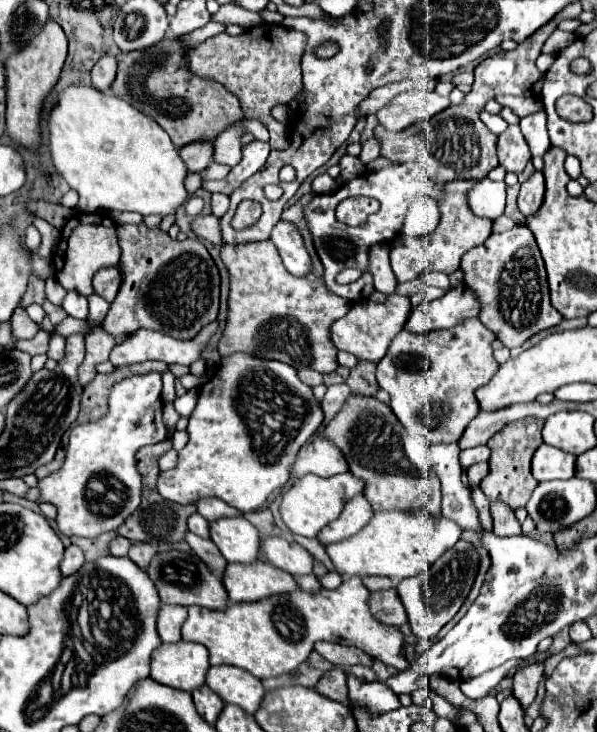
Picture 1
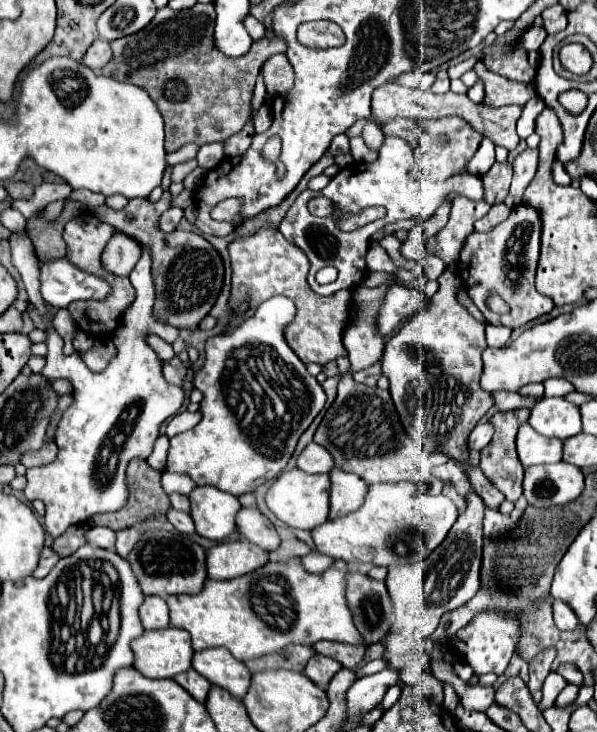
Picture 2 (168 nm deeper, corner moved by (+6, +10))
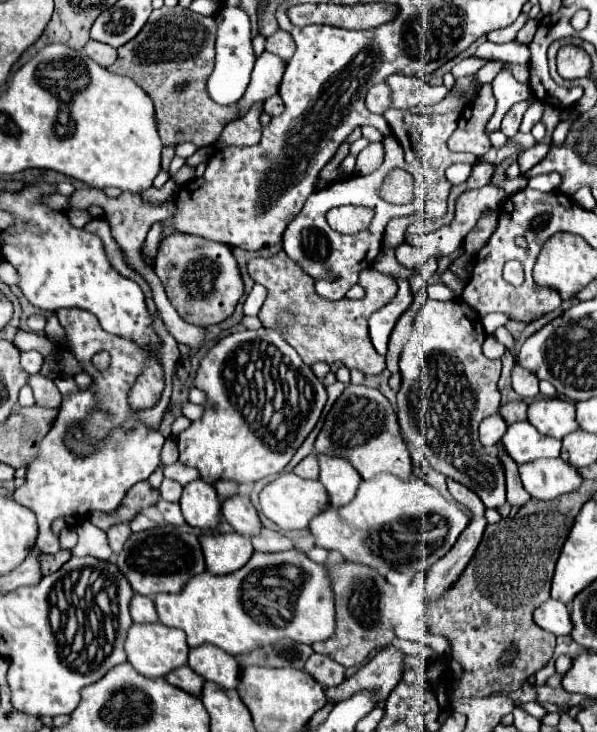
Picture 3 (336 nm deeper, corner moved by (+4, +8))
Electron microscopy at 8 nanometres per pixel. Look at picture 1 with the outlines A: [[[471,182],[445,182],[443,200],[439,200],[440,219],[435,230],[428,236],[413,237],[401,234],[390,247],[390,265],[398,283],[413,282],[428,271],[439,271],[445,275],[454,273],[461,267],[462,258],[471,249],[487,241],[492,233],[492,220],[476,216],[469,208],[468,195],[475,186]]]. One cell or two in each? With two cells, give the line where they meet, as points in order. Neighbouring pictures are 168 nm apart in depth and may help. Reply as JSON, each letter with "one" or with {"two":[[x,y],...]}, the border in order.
{"A":"one"}

